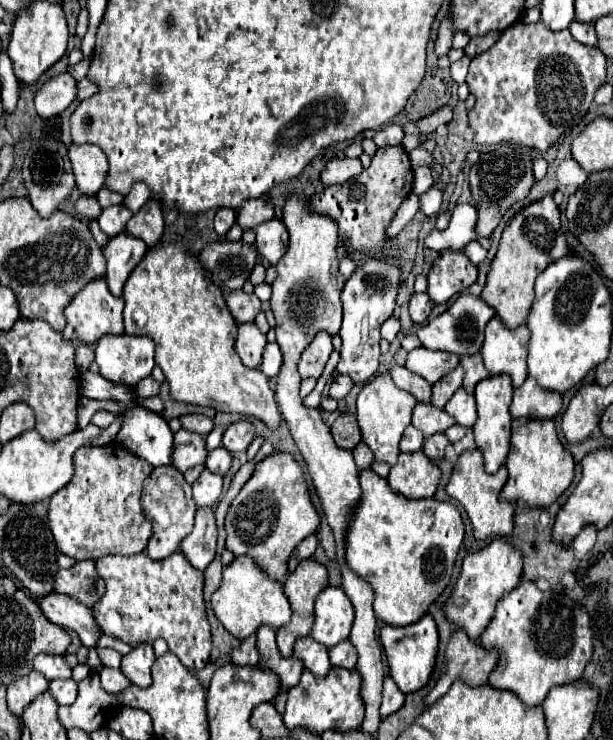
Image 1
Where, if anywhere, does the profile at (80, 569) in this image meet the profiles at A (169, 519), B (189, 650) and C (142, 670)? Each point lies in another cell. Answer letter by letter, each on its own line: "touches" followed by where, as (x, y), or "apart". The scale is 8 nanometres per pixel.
A: apart
B: touches (101, 580)
C: apart

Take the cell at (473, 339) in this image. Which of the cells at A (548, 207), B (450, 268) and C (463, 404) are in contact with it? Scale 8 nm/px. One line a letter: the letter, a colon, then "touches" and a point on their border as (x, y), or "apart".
A: touches (488, 305)
B: touches (457, 295)
C: apart

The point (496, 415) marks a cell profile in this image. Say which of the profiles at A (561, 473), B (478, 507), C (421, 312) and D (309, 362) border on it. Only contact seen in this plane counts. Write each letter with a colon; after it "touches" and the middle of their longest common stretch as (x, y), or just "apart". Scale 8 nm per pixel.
A: touches (508, 442)
B: touches (483, 462)
C: apart
D: apart

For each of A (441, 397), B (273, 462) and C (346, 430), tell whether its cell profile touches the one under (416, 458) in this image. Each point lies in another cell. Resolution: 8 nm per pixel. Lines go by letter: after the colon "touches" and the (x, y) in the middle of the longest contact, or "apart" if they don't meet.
A: apart
B: apart
C: apart

